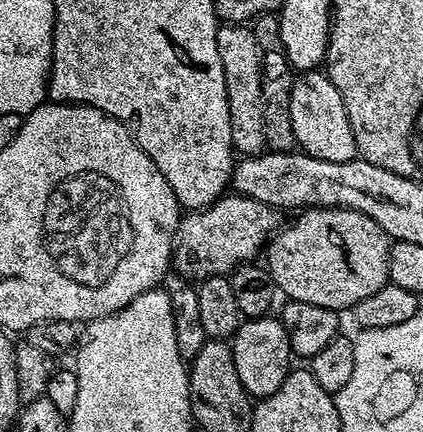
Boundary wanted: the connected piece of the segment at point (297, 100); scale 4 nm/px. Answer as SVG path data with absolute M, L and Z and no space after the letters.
M324 70L306 71L294 78L289 112L291 129L295 129L297 138L296 146L305 154L332 163L358 158L355 137L347 121L347 109L343 109L343 97L339 97L339 89L335 89Z

